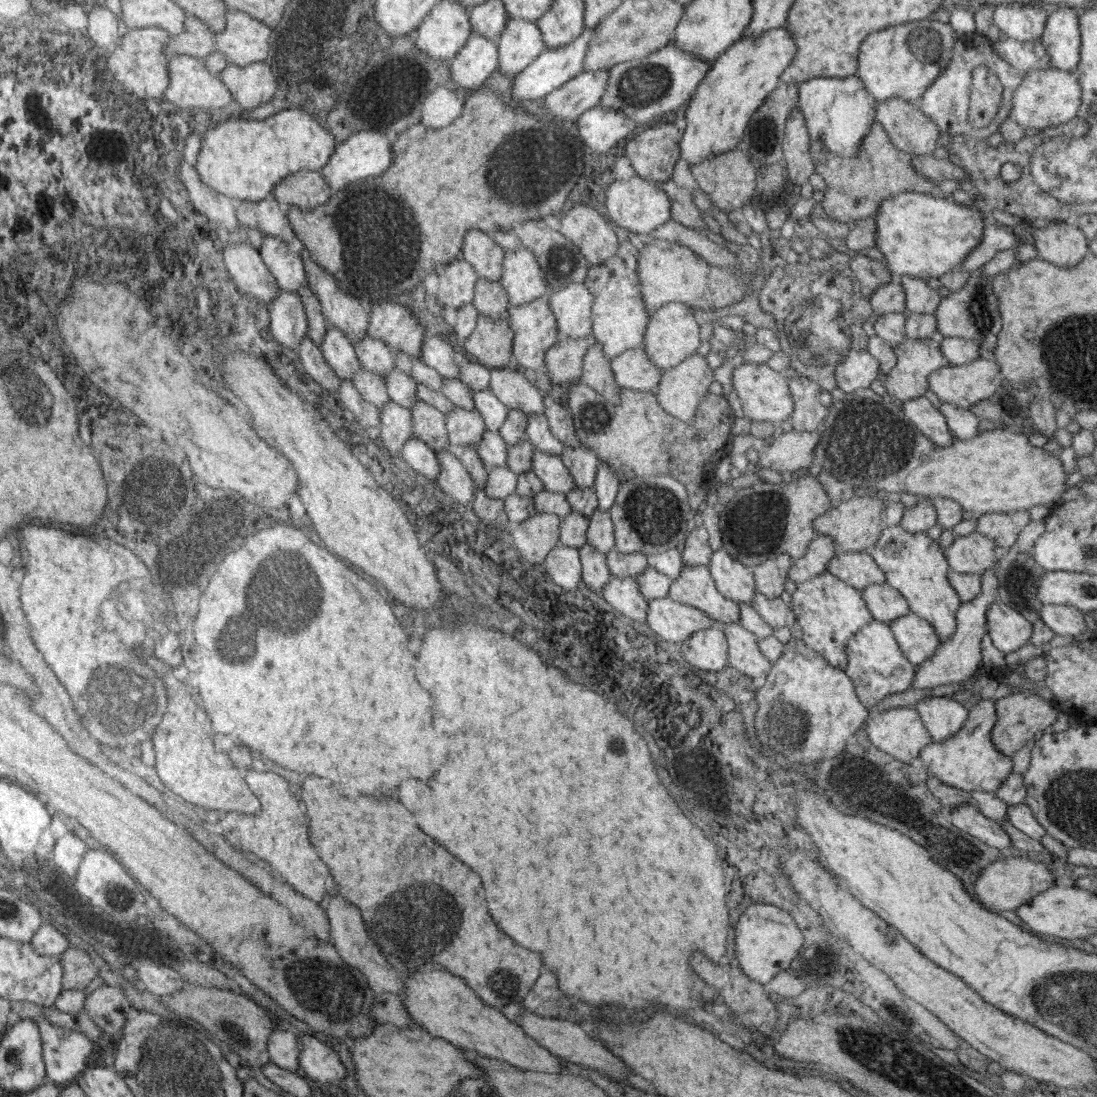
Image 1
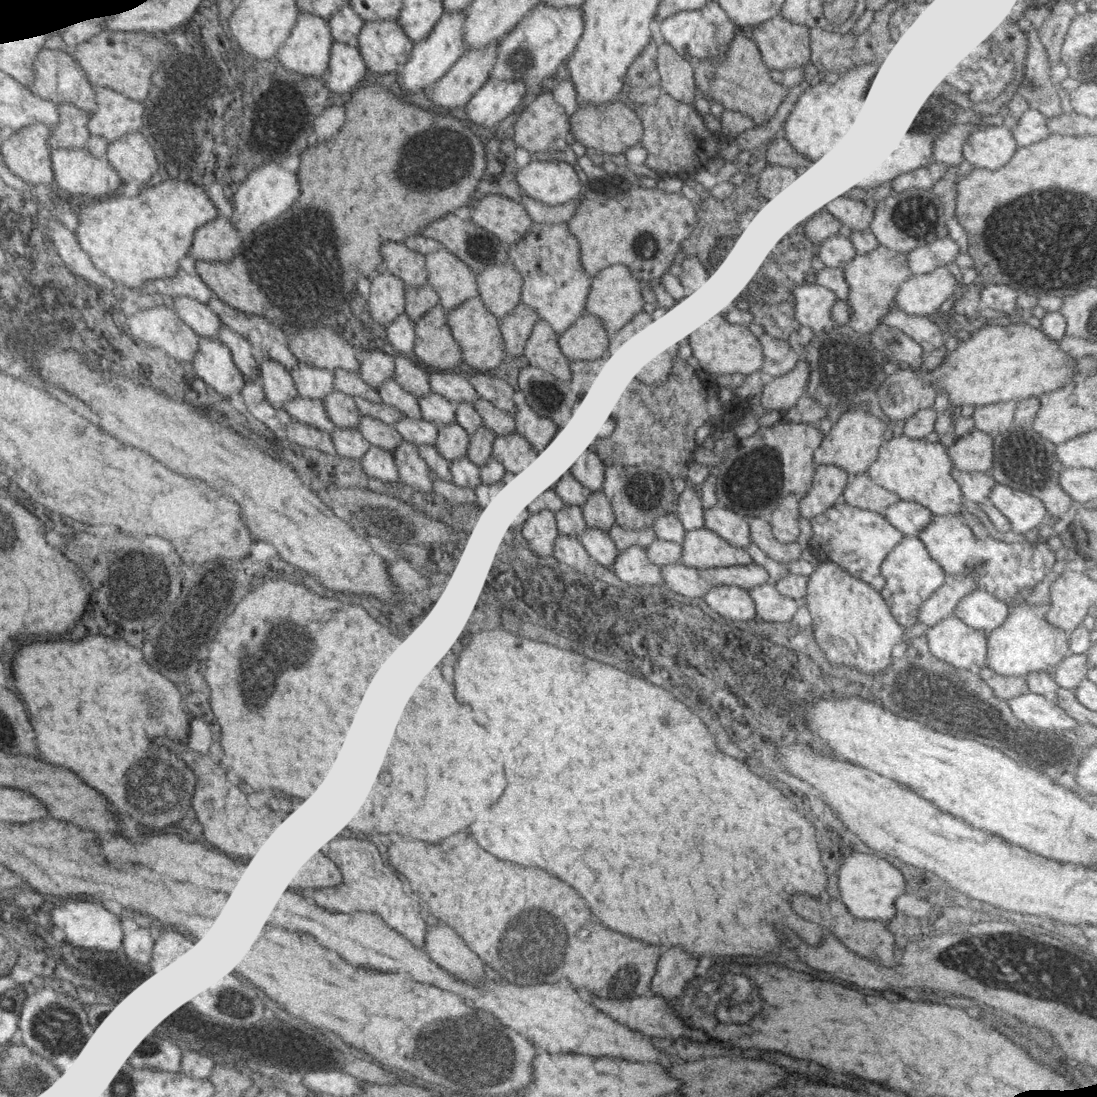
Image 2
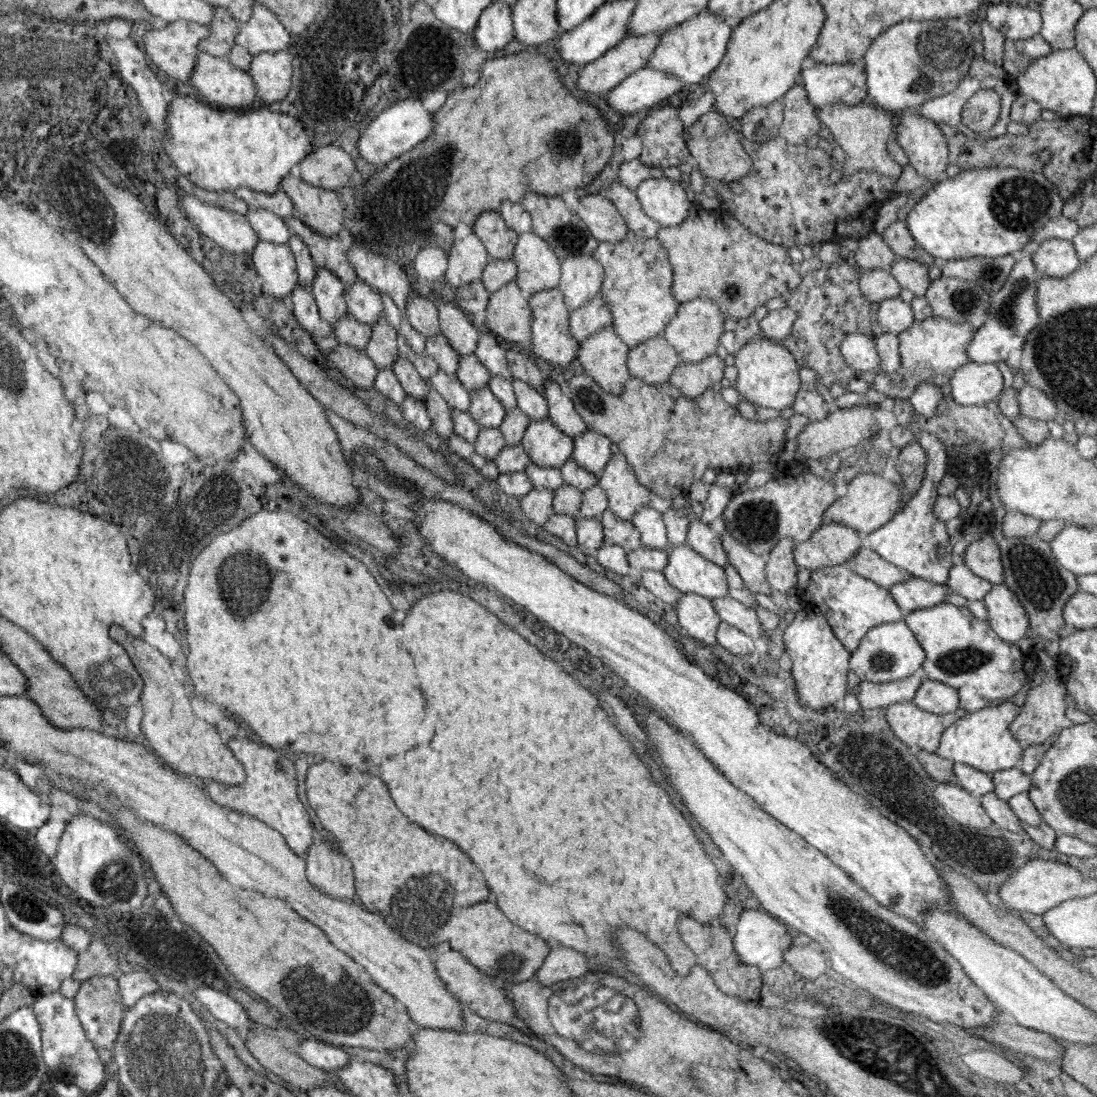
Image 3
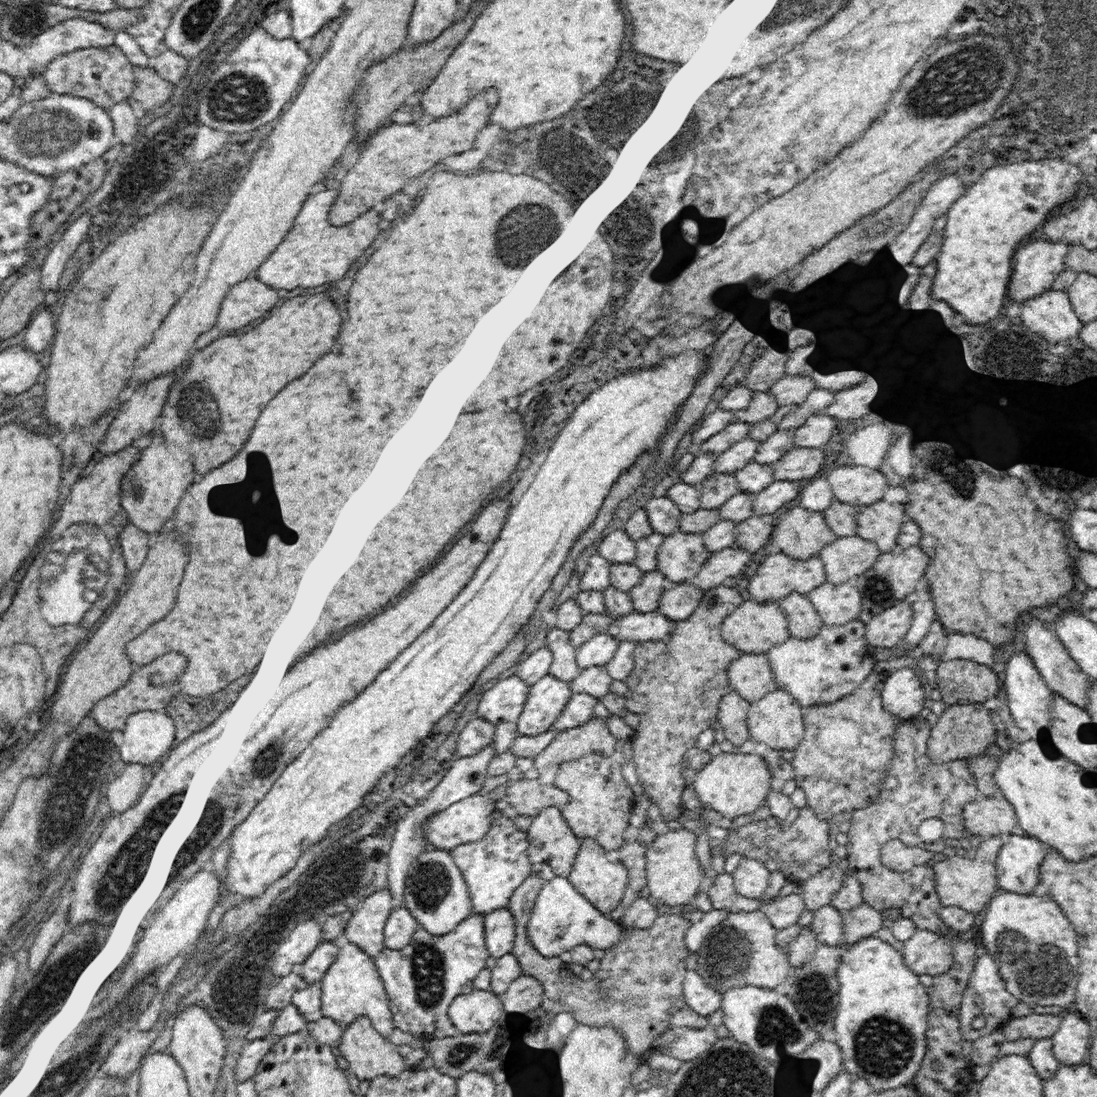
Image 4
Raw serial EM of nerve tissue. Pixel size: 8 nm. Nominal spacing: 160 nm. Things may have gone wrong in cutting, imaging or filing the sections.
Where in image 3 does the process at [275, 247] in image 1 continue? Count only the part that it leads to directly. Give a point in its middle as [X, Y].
[270, 227]

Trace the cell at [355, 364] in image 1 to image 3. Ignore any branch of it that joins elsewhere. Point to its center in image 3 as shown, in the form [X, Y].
[328, 290]

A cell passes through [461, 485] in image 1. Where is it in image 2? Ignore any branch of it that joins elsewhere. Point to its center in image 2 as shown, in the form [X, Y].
[414, 471]

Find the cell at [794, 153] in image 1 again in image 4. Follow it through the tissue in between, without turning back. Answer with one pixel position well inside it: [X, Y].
[989, 818]

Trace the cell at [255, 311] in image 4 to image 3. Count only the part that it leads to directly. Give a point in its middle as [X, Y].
[331, 872]

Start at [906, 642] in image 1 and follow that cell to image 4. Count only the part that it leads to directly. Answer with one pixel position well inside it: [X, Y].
[421, 980]

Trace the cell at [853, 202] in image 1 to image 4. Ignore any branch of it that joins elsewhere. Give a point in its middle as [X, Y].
[969, 885]

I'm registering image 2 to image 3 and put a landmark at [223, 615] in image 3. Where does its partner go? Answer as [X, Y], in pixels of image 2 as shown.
[240, 688]

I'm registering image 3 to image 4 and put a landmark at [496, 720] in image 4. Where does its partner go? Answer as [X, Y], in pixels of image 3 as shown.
[714, 607]

